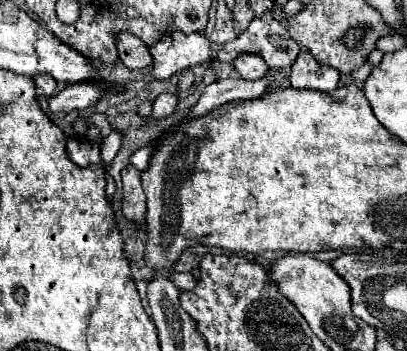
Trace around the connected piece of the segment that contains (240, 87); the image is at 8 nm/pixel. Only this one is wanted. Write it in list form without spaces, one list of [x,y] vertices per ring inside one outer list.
[[[217,80],[213,84],[209,84],[199,102],[191,108],[191,114],[189,118],[195,118],[195,116],[201,116],[205,112],[211,112],[211,108],[215,110],[217,106],[223,106],[225,102],[229,100],[247,100],[247,98],[259,98],[261,94],[265,94],[267,90],[267,80],[255,80],[255,82],[247,82],[247,80]]]

